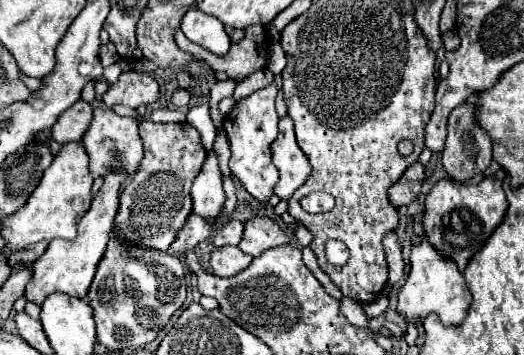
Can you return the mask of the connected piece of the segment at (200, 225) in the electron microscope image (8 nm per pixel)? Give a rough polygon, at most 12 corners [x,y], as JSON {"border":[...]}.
{"border":[[190,214],[178,238],[174,252],[192,250],[212,232],[212,224]]}

